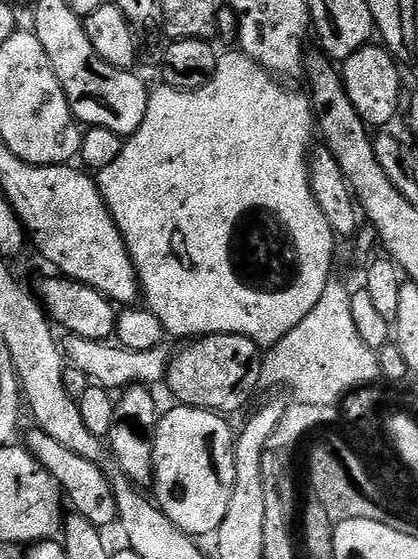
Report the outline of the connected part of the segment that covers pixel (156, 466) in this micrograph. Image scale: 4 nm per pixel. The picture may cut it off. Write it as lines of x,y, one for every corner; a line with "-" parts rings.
173,405
169,412
162,414
157,421
154,437
153,481
152,490
157,490
155,502
183,533
200,537
212,536
220,529
220,523
227,516
232,487
235,485
235,461
233,445
234,428
229,428
230,420
216,411
204,411
194,407

